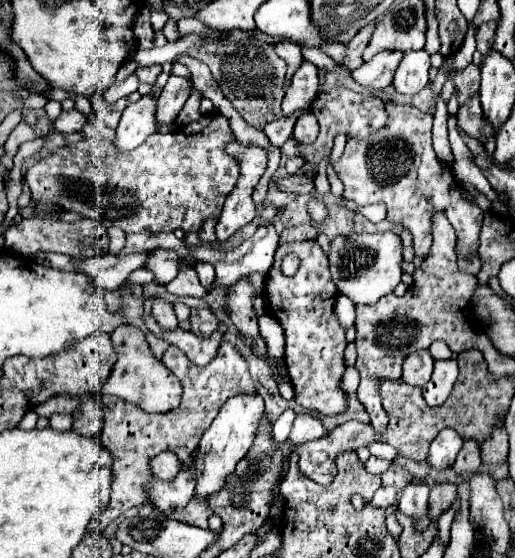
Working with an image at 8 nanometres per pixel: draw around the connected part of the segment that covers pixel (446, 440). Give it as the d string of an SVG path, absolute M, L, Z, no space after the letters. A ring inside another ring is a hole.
M444 428L436 440L430 444L430 454L428 454L428 462L438 468L438 470L444 470L448 466L454 464L458 452L462 448L462 438L450 430L450 428Z

